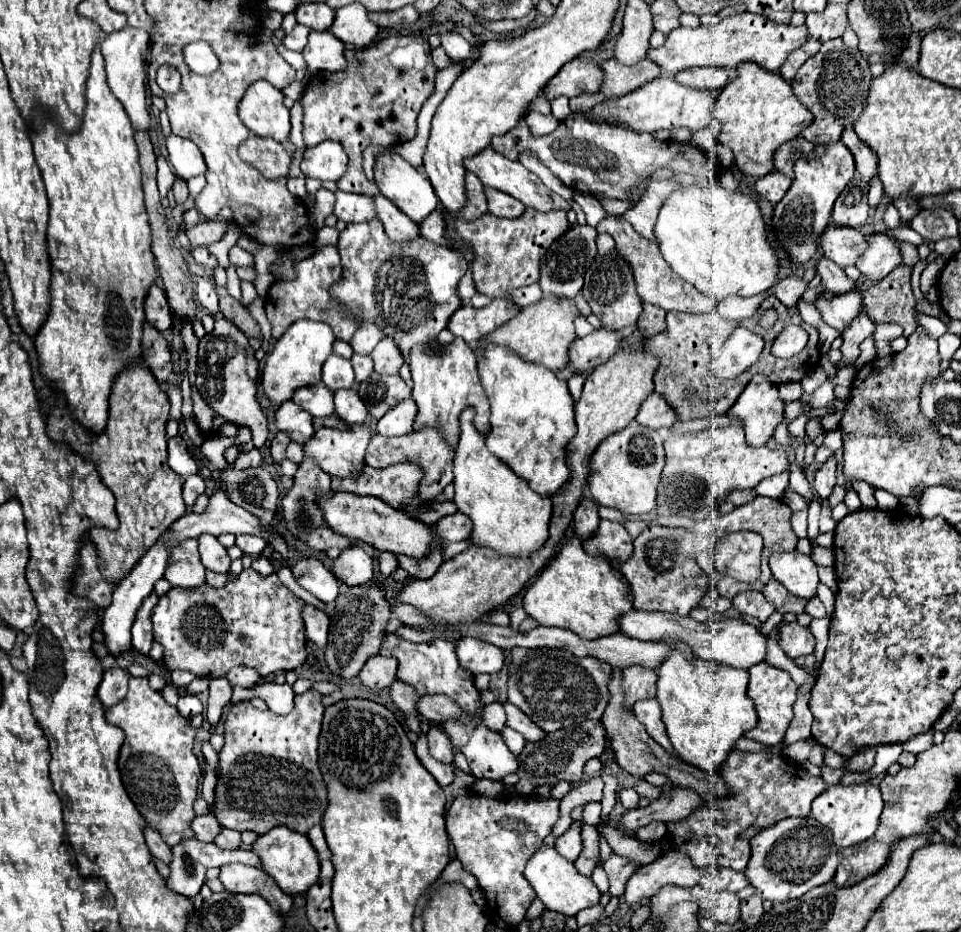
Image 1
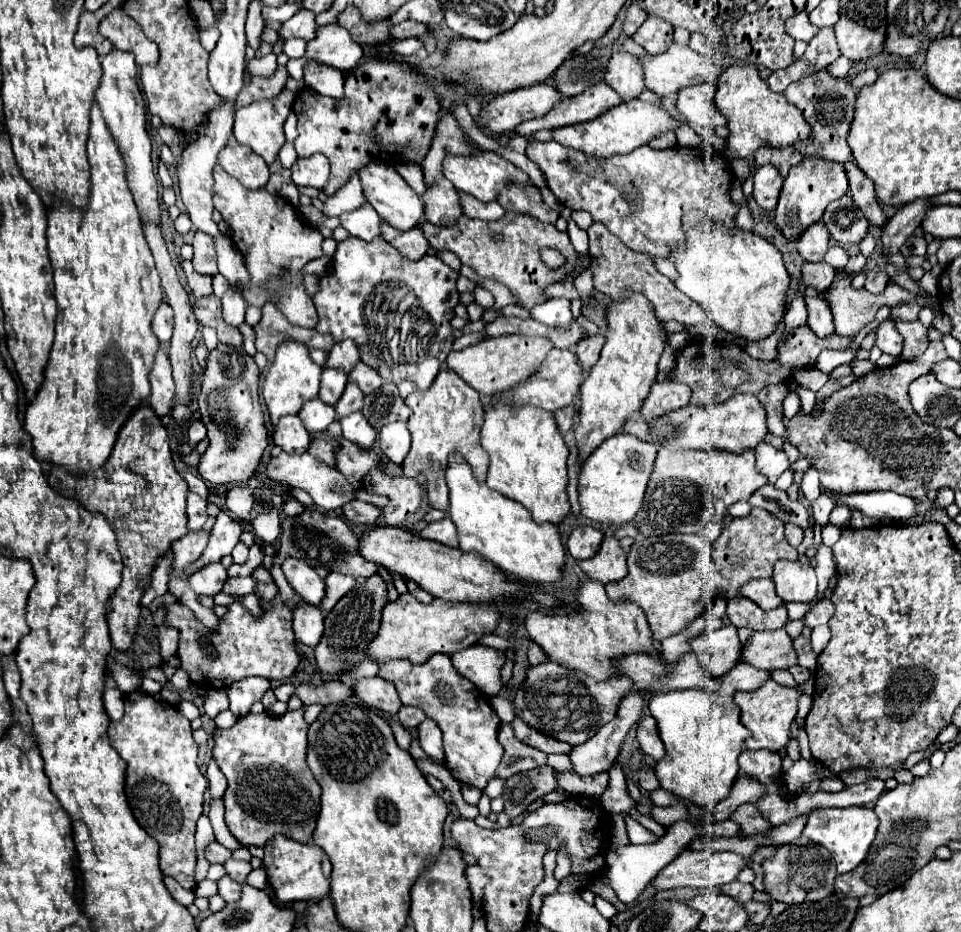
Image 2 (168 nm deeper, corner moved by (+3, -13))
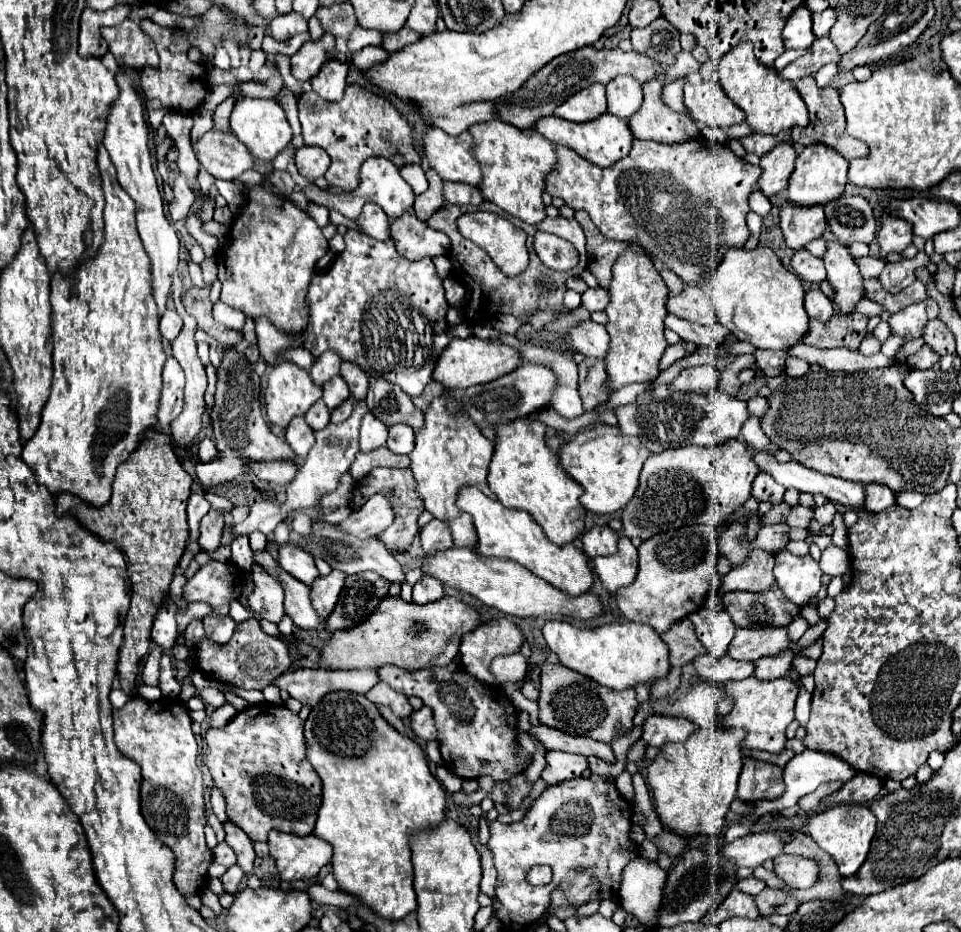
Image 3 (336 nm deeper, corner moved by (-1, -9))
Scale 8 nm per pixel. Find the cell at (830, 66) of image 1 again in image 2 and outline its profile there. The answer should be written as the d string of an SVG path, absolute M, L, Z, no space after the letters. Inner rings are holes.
M824 68L822 72L814 72L814 76L806 76L804 80L790 84L784 96L788 102L792 102L796 108L802 110L808 124L812 126L810 138L804 142L796 142L794 144L796 150L804 156L816 156L844 164L850 158L850 146L846 142L846 136L854 120L854 104L858 96L852 82L848 78L834 78Z

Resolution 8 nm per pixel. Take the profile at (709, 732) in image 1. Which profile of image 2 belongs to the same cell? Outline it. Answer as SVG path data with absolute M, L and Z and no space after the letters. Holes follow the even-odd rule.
M740 662L718 678L714 692L692 688L652 696L648 708L658 722L658 732L666 746L666 756L656 762L654 772L664 790L704 808L714 808L730 794L738 776L738 756L744 740L750 736L750 730L740 724L740 710L732 704L732 696L738 690L756 690L768 678L770 672Z

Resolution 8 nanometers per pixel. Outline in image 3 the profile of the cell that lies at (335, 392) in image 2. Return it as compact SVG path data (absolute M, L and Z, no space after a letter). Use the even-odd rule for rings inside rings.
M334 376L334 378L324 386L324 396L322 396L322 400L326 402L326 406L328 406L330 410L338 408L338 406L340 406L344 400L348 400L348 398L350 398L350 390L346 388L342 376Z

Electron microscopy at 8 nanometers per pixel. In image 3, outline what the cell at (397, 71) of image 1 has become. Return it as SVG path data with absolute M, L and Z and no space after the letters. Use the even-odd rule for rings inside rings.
M348 86L346 94L340 102L324 102L316 92L304 92L298 102L298 110L300 110L304 144L320 146L332 158L332 164L326 172L326 180L330 186L340 186L346 192L354 190L358 186L358 170L360 170L362 162L372 156L384 156L384 158L392 160L398 168L420 162L420 154L412 144L412 128L408 126L408 122L398 114L398 110L390 104L388 98L378 98L376 94L364 90L362 86Z

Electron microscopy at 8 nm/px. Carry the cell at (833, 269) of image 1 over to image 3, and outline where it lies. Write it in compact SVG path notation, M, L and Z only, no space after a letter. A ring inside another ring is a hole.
M806 250L794 252L790 266L792 266L794 274L796 274L800 280L804 280L804 282L820 284L822 280L826 280L826 270L824 270L822 258L816 258L816 256L812 256L810 252L806 252Z

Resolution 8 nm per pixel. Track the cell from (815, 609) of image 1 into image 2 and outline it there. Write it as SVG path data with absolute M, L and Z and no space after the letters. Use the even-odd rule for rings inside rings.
M818 600L818 604L802 618L804 626L808 628L816 628L820 624L826 624L834 614L834 604L830 600Z

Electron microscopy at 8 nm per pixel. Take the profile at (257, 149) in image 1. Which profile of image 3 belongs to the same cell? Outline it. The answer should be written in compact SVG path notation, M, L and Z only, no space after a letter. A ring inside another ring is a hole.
M210 130L202 138L192 142L192 150L202 168L214 178L222 180L234 180L254 164L248 148L230 132L224 134Z

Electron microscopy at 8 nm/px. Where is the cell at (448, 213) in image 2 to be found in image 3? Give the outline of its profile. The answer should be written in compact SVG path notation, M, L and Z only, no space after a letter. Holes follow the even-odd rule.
M430 168L426 170L426 178L428 178L428 190L420 196L416 196L414 202L414 210L416 210L416 218L420 220L428 220L442 204L442 178Z

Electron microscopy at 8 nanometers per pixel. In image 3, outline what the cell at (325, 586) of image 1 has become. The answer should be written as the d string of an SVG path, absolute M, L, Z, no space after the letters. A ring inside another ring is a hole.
M290 540L278 548L276 560L288 574L292 574L294 578L298 578L300 582L304 582L308 586L318 578L318 568L314 564L314 558L302 546L298 546L298 542L294 542L294 540Z

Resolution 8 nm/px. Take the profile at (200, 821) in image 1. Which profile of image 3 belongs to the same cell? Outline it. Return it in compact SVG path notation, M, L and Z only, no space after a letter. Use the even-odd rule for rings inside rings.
M220 842L216 848L214 848L214 862L218 864L224 864L224 866L234 866L236 864L236 854L234 850L226 844L226 842Z

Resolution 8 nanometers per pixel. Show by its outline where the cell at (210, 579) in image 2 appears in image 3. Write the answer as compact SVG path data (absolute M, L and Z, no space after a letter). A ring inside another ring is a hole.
M224 562L204 564L182 588L186 602L206 602L214 614L228 616L230 600L242 595L241 584L236 581L236 570ZM235 584L235 585L234 585Z

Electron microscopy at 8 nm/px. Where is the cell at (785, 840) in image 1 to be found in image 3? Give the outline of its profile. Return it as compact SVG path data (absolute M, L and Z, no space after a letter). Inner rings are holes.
M780 854L774 858L776 874L794 888L810 888L818 882L818 864L804 856L794 854Z

